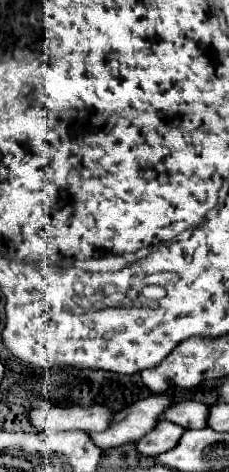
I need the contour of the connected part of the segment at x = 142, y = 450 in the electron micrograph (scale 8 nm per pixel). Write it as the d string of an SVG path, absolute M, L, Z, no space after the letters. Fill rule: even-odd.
M157 422L157 426L149 434L145 434L141 440L135 442L135 450L139 452L139 456L163 454L175 448L183 432L185 430L181 426L173 426L171 422Z

